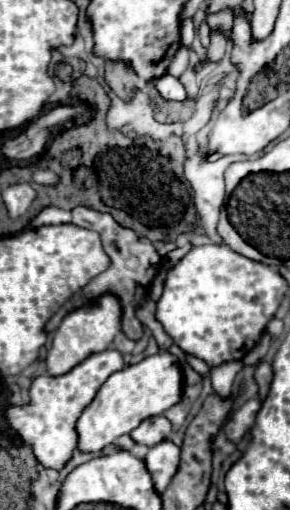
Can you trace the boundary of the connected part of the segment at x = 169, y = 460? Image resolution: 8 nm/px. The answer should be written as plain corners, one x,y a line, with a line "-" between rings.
165,439
161,443
157,443
155,447
149,449
149,453
145,455
145,465
155,481
155,491
163,493
165,487
169,485
169,481
173,479
173,475
179,469
179,447
171,441

